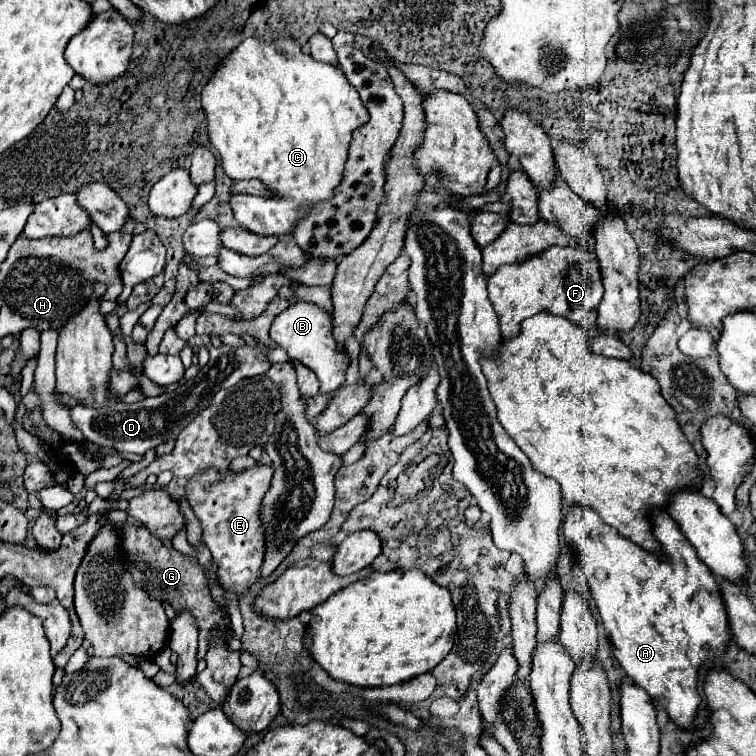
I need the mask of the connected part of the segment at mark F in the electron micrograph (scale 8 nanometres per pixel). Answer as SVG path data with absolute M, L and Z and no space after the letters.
M552 246L538 256L524 260L524 264L500 266L488 280L488 292L500 320L502 338L508 340L520 334L522 320L544 310L564 316L574 324L580 324L602 298L602 278L598 262L592 258L590 252L584 252L578 246Z

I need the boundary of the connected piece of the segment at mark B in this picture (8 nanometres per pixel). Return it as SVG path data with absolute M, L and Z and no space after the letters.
M296 302L288 310L276 316L270 336L272 340L288 352L288 356L304 366L308 366L320 380L320 394L330 394L338 390L346 382L346 370L350 366L350 358L346 354L346 348L340 350L340 344L336 344L332 334L332 318L318 308L316 304L308 302Z

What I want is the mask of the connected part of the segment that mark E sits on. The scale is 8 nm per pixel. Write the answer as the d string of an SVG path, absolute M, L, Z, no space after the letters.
M256 464L240 474L222 474L214 468L192 476L186 484L190 506L202 524L202 540L218 562L218 576L226 590L238 596L248 592L260 576L264 560L264 522L260 518L262 500L270 490L272 464Z

